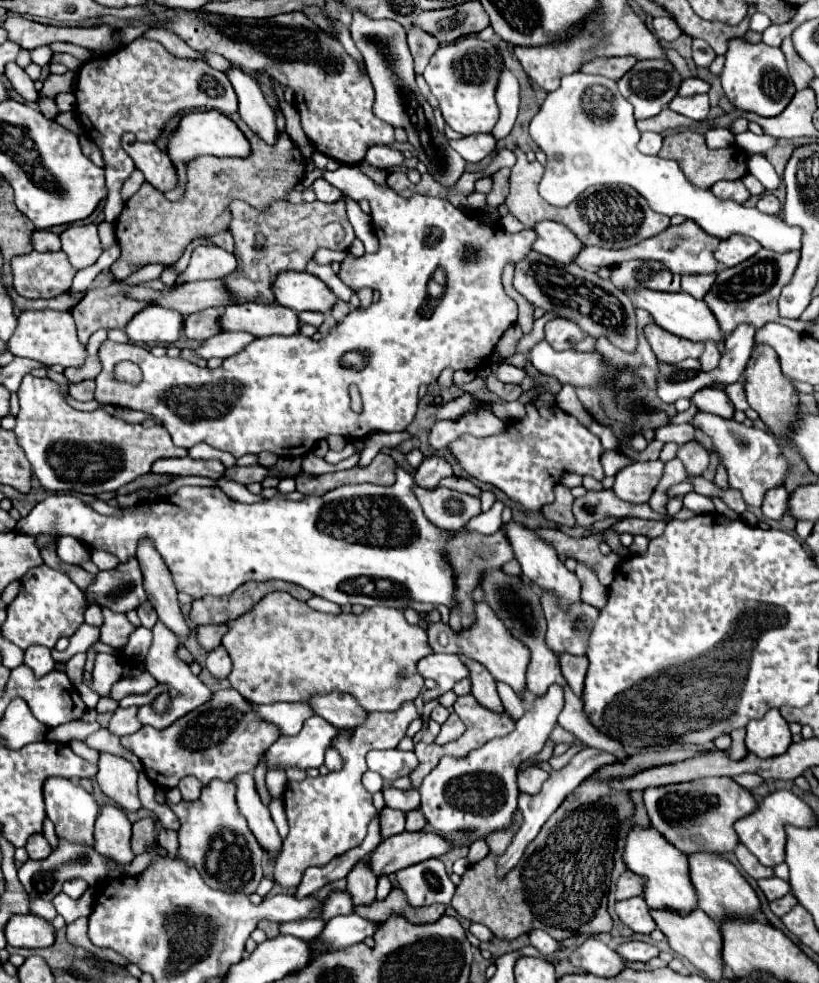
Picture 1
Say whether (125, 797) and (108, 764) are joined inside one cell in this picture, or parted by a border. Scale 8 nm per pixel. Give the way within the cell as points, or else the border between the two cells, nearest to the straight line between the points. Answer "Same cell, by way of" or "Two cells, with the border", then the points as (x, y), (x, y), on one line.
Same cell, by way of (121, 779)

